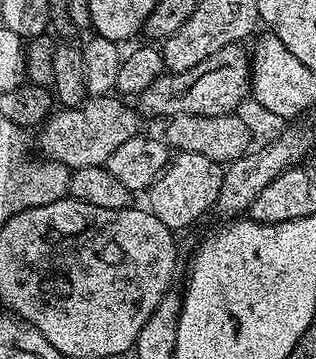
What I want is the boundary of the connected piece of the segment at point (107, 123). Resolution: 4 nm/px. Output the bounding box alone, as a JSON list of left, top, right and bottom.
[38,94,141,171]

